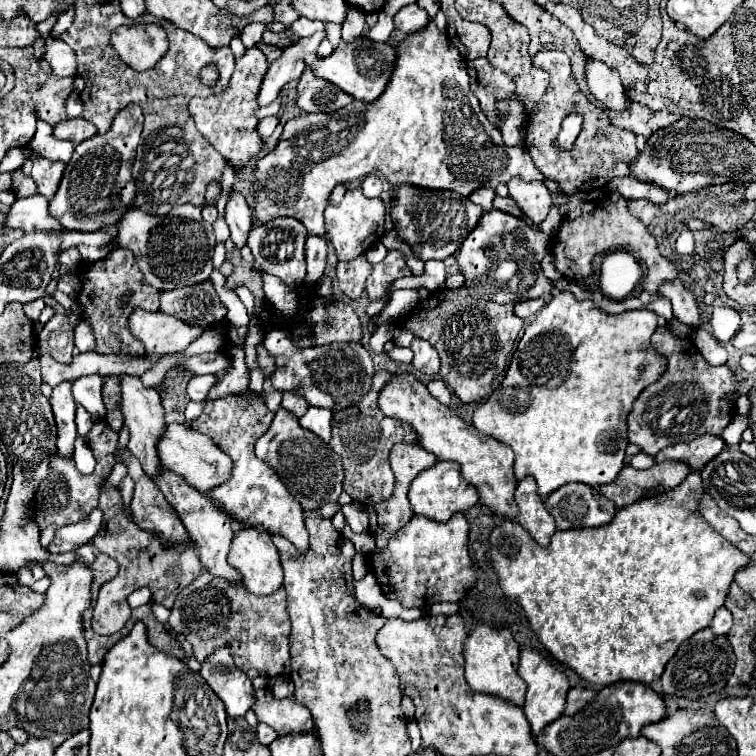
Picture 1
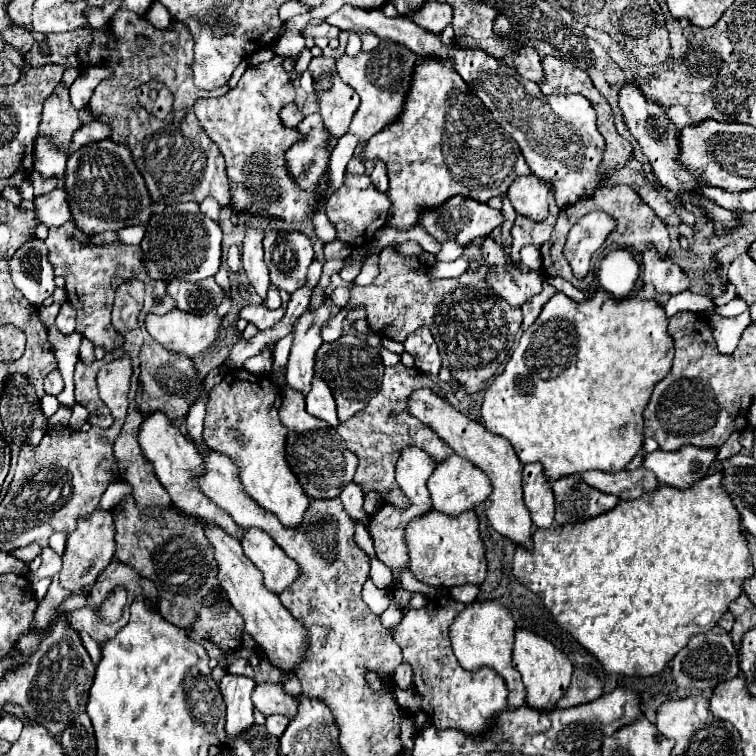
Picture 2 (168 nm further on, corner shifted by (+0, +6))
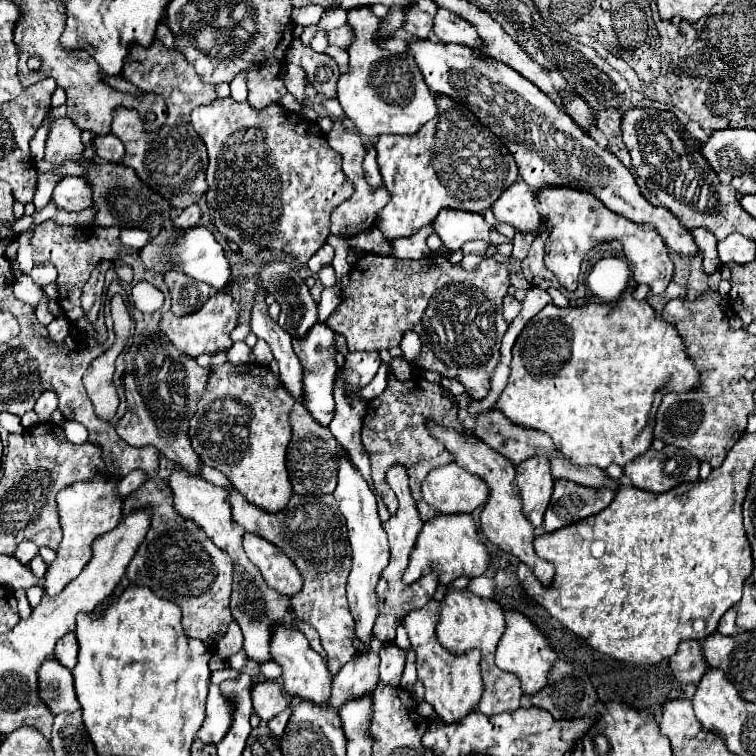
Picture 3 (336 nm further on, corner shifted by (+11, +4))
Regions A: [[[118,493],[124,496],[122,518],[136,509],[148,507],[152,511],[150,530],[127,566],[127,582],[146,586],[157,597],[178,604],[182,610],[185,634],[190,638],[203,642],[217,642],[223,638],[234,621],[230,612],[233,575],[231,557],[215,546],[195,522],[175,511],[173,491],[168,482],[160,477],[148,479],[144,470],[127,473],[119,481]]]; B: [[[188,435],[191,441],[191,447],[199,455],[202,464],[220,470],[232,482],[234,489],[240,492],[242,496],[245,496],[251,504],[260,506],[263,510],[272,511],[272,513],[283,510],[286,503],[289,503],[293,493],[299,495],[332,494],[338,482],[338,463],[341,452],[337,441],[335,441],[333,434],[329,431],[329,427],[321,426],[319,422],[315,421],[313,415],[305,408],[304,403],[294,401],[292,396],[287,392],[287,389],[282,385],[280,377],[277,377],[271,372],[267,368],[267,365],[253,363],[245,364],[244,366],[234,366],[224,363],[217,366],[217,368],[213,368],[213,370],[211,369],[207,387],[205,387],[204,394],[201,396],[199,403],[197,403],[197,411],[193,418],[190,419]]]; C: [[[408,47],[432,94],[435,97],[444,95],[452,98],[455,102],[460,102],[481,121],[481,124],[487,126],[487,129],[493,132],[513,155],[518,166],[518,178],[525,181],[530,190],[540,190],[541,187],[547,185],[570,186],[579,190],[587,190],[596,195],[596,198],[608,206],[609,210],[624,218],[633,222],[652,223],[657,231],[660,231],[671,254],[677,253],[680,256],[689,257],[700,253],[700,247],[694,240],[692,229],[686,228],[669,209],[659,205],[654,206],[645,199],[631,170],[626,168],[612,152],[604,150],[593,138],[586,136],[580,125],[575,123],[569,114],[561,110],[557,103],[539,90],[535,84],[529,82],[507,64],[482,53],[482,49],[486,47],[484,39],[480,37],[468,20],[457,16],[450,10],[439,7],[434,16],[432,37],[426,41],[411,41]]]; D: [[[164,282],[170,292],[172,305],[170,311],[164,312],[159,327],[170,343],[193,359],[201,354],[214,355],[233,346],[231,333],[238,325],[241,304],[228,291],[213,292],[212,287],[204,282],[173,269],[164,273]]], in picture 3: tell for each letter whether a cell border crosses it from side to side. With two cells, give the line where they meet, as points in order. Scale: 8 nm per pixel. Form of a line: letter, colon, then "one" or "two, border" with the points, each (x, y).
A: two, border (148, 480), (134, 492), (124, 497)
B: two, border (294, 401), (288, 415), (291, 439), (285, 455), (288, 480), (294, 492)
C: two, border (430, 38), (445, 44), (462, 44), (481, 51)
D: two, border (212, 291), (208, 300), (192, 313), (177, 315), (170, 311)

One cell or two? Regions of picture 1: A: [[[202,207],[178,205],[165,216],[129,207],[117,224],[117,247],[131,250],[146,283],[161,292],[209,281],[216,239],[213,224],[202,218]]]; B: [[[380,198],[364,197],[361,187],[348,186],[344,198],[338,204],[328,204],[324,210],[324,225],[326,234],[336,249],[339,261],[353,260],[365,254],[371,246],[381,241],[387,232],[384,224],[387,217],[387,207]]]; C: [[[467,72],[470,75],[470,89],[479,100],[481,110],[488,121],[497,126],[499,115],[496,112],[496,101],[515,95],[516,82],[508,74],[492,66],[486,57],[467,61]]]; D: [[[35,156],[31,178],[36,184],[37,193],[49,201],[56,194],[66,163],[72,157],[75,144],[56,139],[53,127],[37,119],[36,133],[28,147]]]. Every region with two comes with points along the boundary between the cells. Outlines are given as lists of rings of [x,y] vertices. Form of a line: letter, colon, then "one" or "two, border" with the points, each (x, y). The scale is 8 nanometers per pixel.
A: one
B: one
C: one
D: two, border (35, 156), (50, 160), (65, 163)

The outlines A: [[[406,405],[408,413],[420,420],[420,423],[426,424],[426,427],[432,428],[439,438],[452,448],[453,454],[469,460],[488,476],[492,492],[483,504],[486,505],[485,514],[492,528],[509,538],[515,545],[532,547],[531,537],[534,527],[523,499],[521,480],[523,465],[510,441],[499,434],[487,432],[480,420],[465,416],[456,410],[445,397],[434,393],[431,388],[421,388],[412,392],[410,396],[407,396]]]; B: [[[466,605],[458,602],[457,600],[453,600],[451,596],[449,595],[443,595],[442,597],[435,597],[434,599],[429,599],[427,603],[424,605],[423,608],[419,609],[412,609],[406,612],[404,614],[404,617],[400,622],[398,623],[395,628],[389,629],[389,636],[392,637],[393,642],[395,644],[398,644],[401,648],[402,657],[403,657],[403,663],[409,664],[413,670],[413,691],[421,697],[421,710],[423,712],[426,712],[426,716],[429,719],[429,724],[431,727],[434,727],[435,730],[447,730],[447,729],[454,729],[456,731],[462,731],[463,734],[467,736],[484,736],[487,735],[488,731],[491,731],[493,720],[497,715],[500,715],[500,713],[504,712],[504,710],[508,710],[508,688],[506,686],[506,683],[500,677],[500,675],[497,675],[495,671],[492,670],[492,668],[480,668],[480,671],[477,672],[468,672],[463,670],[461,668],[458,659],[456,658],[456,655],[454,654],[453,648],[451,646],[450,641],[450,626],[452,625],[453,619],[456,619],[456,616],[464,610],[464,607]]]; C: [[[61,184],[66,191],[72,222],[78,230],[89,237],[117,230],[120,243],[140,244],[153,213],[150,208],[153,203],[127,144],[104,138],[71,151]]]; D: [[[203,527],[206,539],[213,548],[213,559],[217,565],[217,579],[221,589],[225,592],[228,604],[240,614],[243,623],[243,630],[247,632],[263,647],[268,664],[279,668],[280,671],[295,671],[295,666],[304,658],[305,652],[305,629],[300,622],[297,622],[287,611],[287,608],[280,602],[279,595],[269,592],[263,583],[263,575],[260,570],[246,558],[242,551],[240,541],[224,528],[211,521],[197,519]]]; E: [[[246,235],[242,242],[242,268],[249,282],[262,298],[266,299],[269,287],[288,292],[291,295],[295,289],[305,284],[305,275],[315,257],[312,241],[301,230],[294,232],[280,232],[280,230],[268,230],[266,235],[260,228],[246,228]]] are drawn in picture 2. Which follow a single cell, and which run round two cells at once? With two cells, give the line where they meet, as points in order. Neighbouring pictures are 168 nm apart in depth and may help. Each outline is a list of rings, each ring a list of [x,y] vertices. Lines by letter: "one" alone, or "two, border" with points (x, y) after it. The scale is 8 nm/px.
A: one
B: one
C: two, border (144, 225), (130, 225), (117, 230)
D: one
E: two, border (265, 235), (262, 238), (262, 258), (267, 267), (268, 279), (272, 285)

